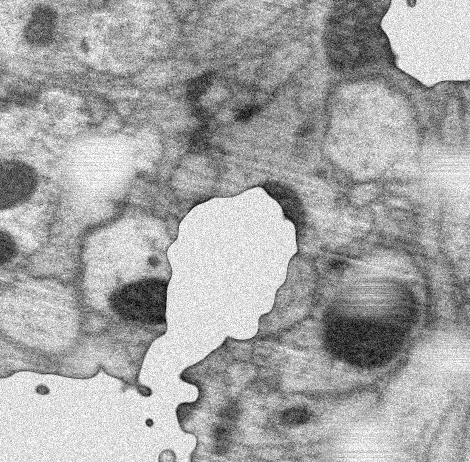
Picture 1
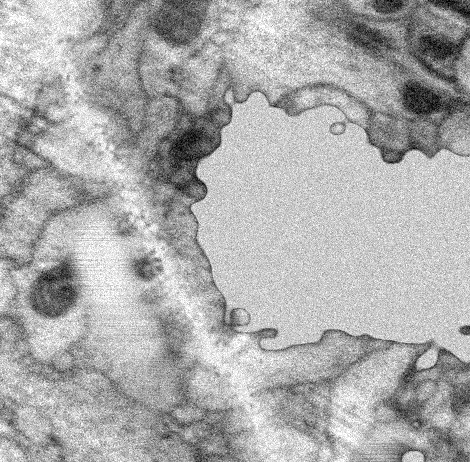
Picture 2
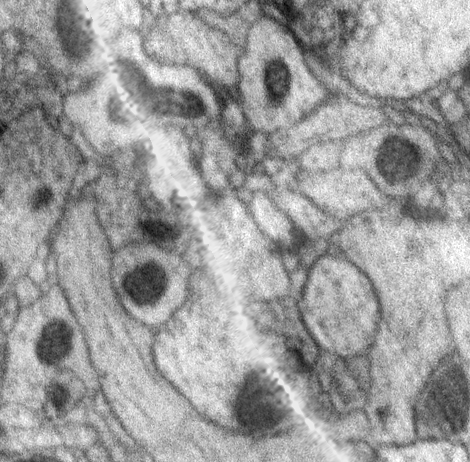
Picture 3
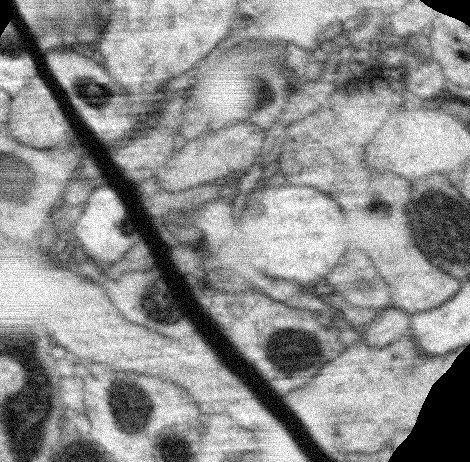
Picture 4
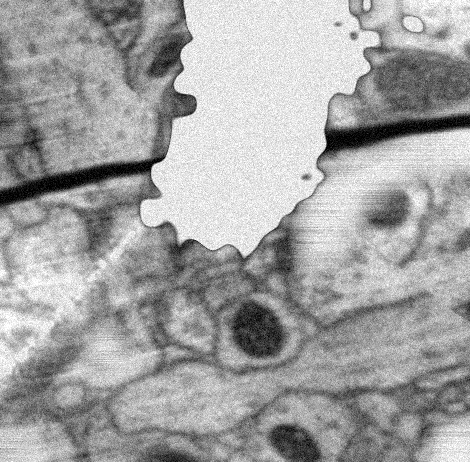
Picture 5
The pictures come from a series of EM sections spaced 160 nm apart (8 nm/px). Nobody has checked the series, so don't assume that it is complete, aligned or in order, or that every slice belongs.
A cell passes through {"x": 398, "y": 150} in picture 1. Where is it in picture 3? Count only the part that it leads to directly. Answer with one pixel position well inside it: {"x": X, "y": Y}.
{"x": 339, "y": 308}

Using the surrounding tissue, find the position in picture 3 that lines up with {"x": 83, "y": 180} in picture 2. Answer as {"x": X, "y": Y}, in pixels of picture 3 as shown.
{"x": 243, "y": 87}

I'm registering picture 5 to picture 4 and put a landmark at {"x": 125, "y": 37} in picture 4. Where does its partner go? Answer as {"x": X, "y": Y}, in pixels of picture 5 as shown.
{"x": 76, "y": 151}

